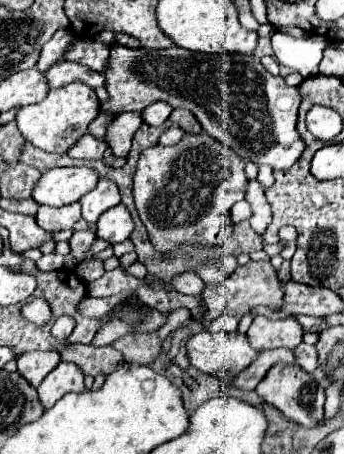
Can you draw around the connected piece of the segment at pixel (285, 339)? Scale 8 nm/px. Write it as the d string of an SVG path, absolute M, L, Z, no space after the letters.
M256 315L246 335L250 339L250 345L256 351L278 349L278 347L296 349L302 343L304 331L302 331L300 323L296 323L292 317L272 321L268 317Z

